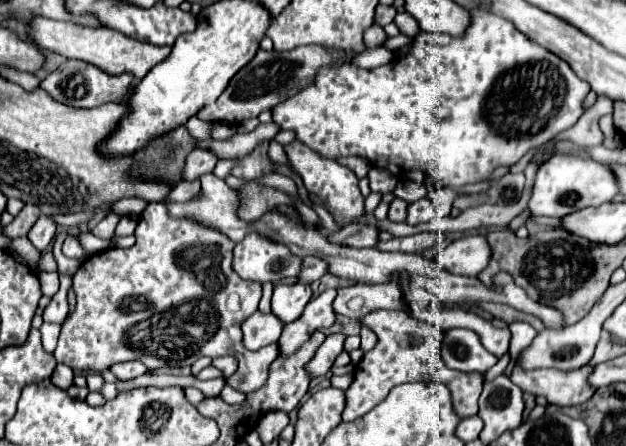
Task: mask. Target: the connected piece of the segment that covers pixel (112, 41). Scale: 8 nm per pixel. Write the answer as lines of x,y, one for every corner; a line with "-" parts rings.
34,17
34,21
30,21
28,37
40,49
48,49
68,59
82,59
110,75
132,73
136,79
142,79
154,65
162,63
170,53
170,47
156,47
150,43
140,43
118,31
110,31
102,27
84,27
84,25
76,25
70,21
54,21
48,17

